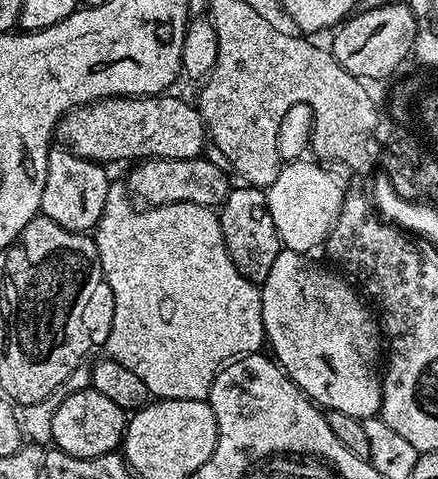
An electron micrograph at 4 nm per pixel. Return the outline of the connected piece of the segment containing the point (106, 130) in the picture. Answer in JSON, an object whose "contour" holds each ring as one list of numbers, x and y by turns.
{"contour":[[156,95,154,97,106,97,100,101,94,101,92,105,83,105,80,109,70,109,59,119,54,136,62,148,73,151,78,157,84,157,87,161,108,163,107,161,131,161,160,157,166,161,180,161,181,159,193,159,204,152,203,144,209,141,209,134,203,117,198,108,179,97,172,95]]}

